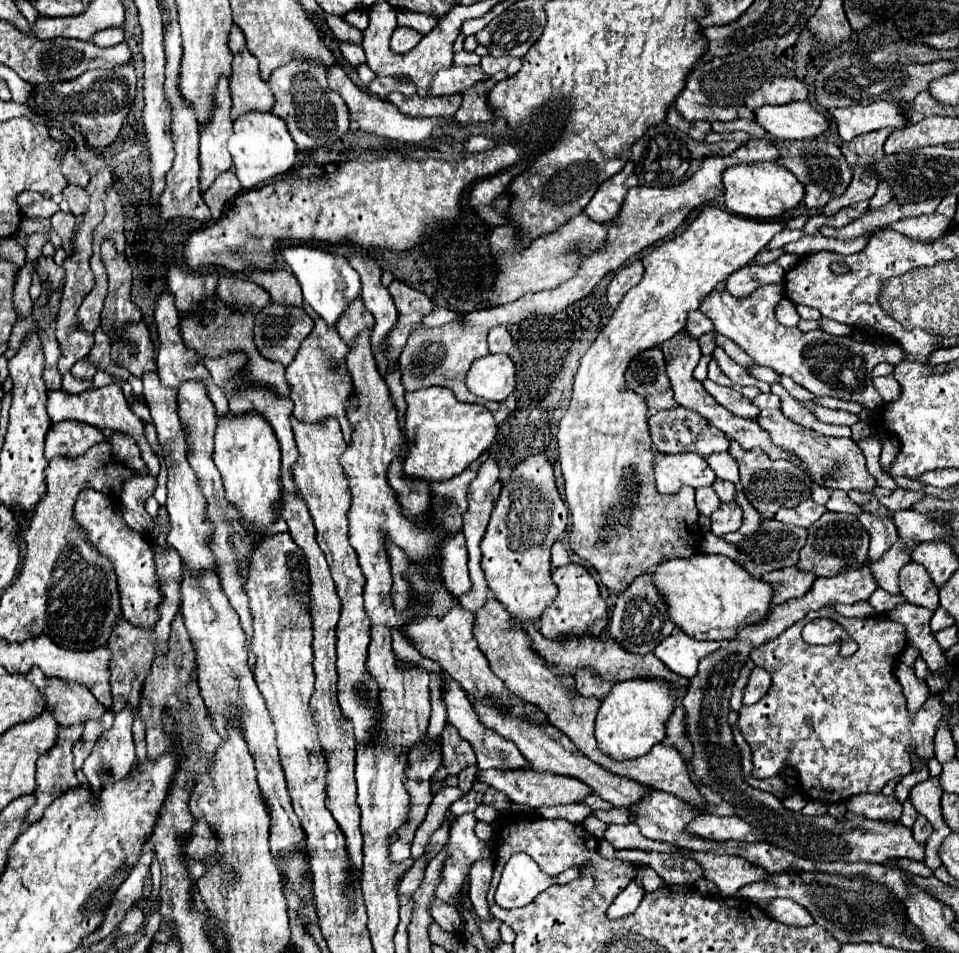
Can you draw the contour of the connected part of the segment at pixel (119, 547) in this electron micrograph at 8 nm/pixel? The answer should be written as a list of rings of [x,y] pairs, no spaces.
[[[83,490],[75,504],[75,522],[89,534],[93,546],[103,552],[115,566],[119,578],[119,594],[123,606],[123,618],[141,628],[153,628],[159,620],[157,606],[161,604],[161,584],[155,572],[155,552],[147,538],[131,528],[121,518],[121,510],[113,498],[97,492]]]

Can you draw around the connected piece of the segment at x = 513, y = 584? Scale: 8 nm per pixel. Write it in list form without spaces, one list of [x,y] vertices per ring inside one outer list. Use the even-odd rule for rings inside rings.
[[[503,492],[501,498],[495,502],[487,532],[481,540],[481,552],[483,552],[483,572],[489,582],[489,588],[493,590],[495,598],[507,608],[507,612],[513,616],[517,624],[525,622],[539,622],[543,608],[551,604],[557,596],[557,586],[551,580],[551,556],[549,550],[553,542],[565,532],[567,528],[567,506],[565,502],[505,502],[509,494]]]

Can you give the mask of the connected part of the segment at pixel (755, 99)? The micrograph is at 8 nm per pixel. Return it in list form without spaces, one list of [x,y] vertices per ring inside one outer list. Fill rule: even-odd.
[[[779,76],[763,82],[759,90],[747,96],[745,106],[753,112],[765,104],[789,104],[795,100],[807,100],[807,92],[807,86],[799,78]]]

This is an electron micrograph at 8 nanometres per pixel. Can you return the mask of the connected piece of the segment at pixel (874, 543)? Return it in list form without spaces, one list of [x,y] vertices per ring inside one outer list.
[[[861,514],[861,524],[867,528],[869,536],[871,536],[871,548],[869,548],[869,558],[871,562],[875,562],[877,558],[883,556],[883,552],[887,552],[891,548],[891,544],[897,542],[897,528],[893,524],[891,518],[881,518],[881,516],[873,516],[873,514]]]

